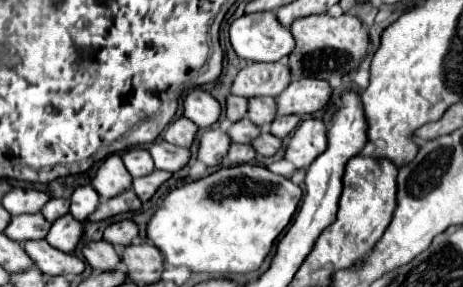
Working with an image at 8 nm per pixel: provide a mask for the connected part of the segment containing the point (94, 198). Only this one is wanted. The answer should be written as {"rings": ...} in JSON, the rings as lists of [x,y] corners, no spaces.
{"rings":[[[83,185],[83,187],[77,187],[75,193],[71,195],[71,207],[69,207],[69,213],[79,219],[79,221],[85,221],[99,205],[99,195],[97,191],[91,187],[91,185]]]}

